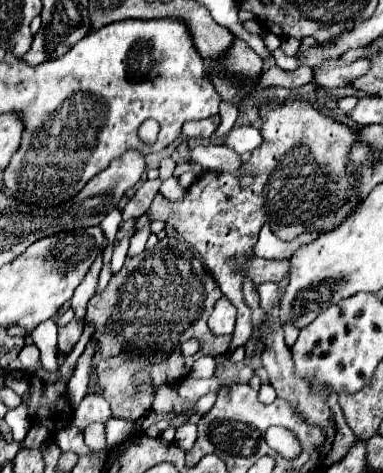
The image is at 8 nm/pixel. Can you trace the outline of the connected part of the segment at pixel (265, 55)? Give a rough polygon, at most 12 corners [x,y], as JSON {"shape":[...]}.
{"shape":[[245,33],[243,39],[253,47],[261,59],[271,59],[269,49],[263,39],[251,33]]}

